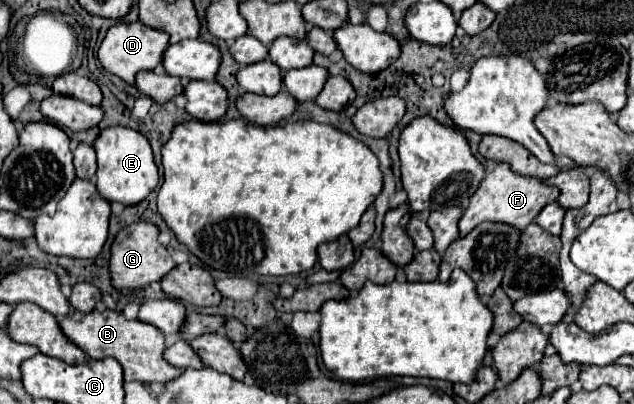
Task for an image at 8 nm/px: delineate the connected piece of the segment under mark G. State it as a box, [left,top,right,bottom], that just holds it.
[110,223,176,289]

